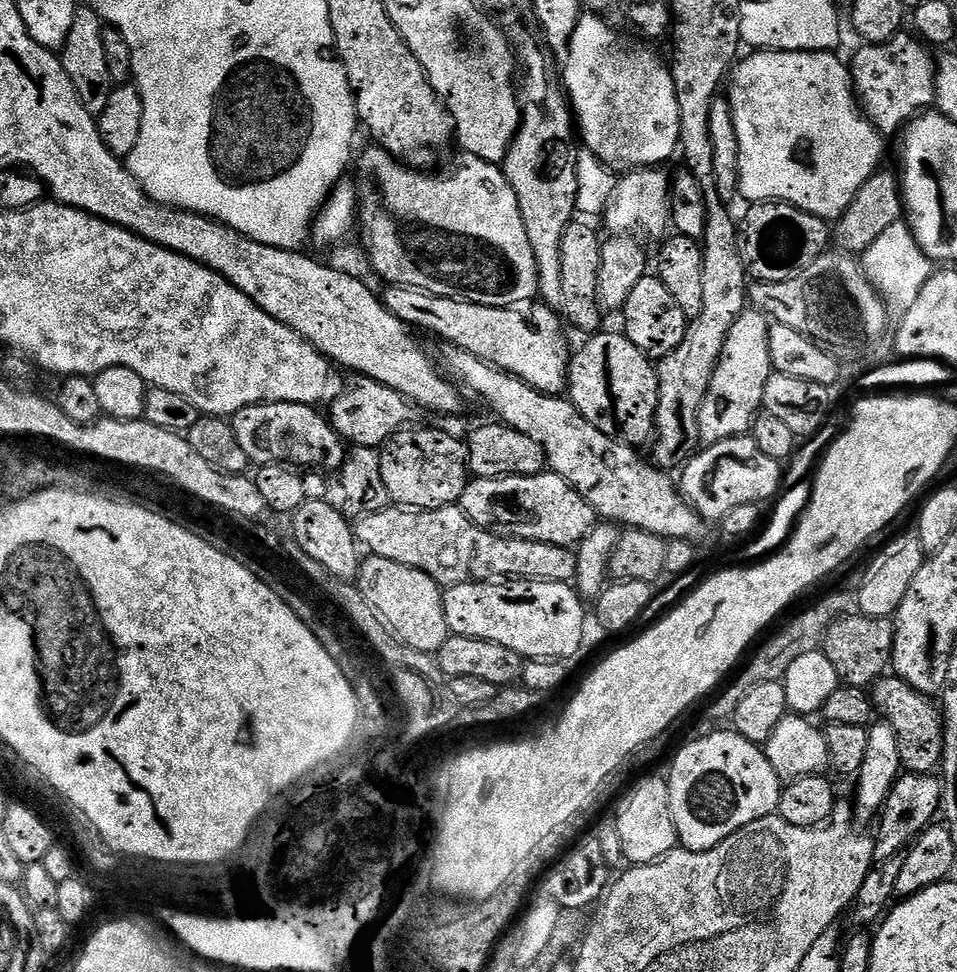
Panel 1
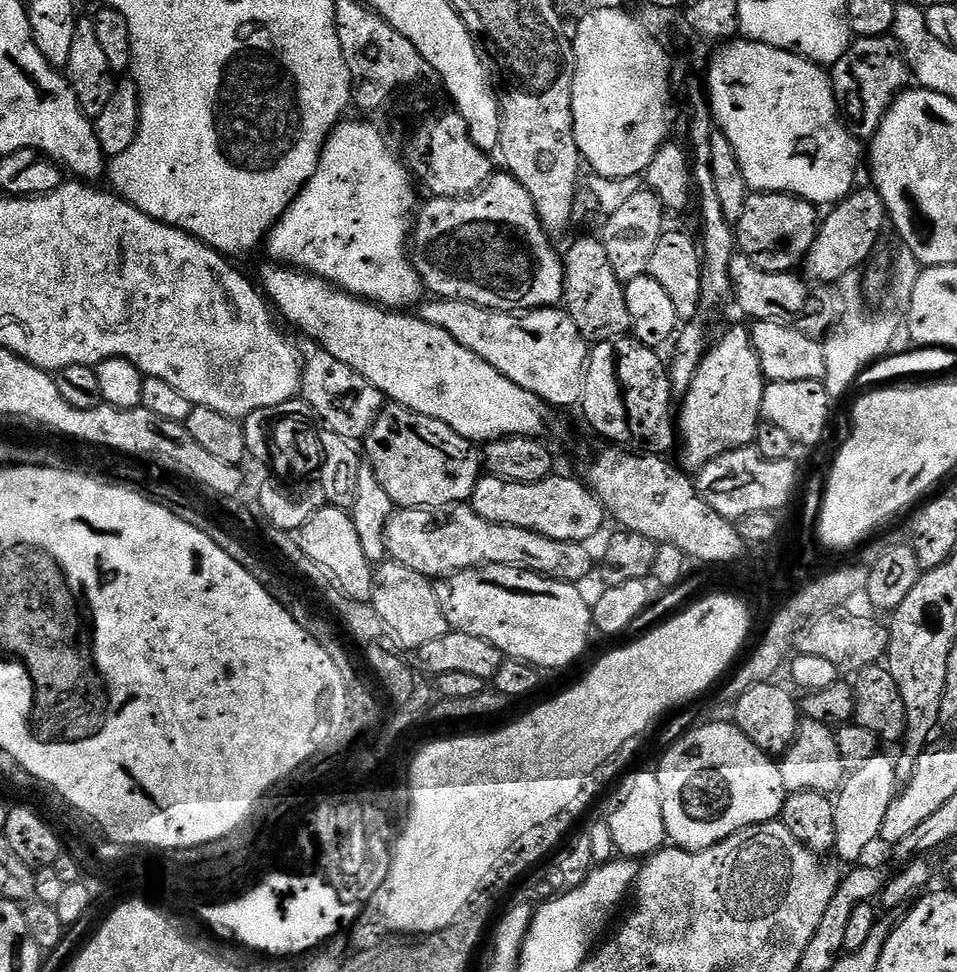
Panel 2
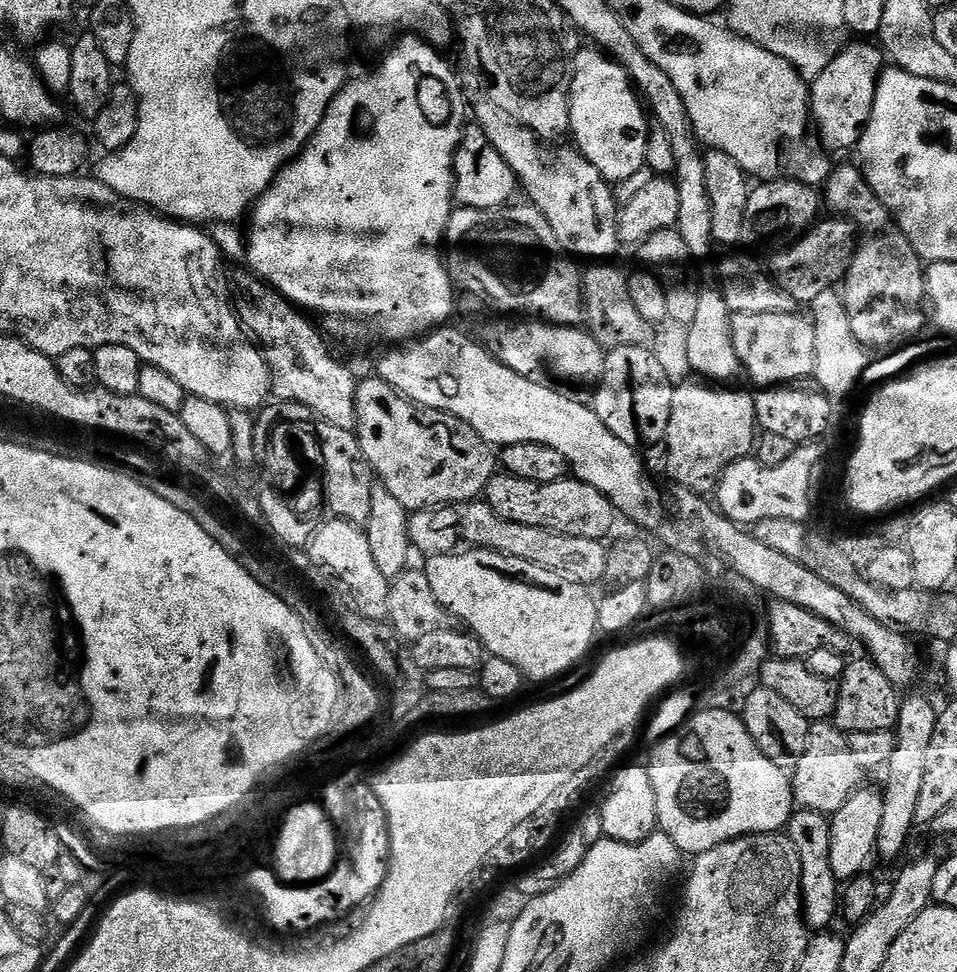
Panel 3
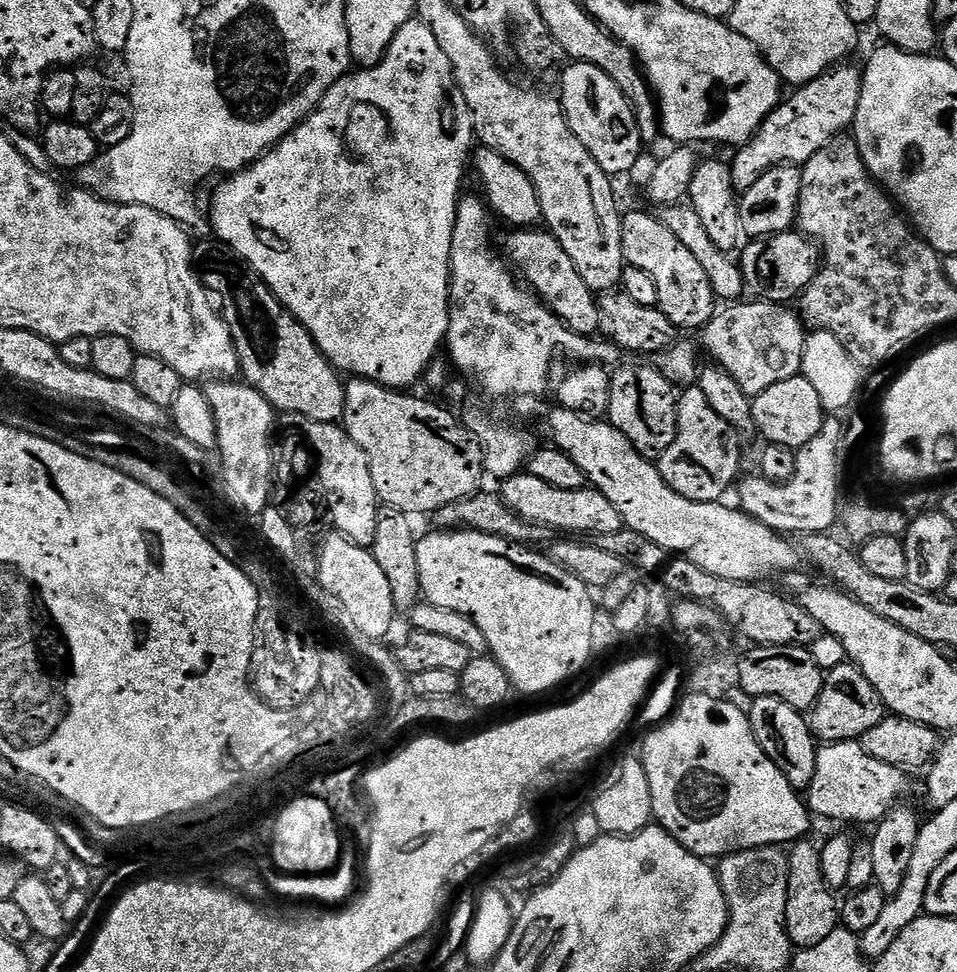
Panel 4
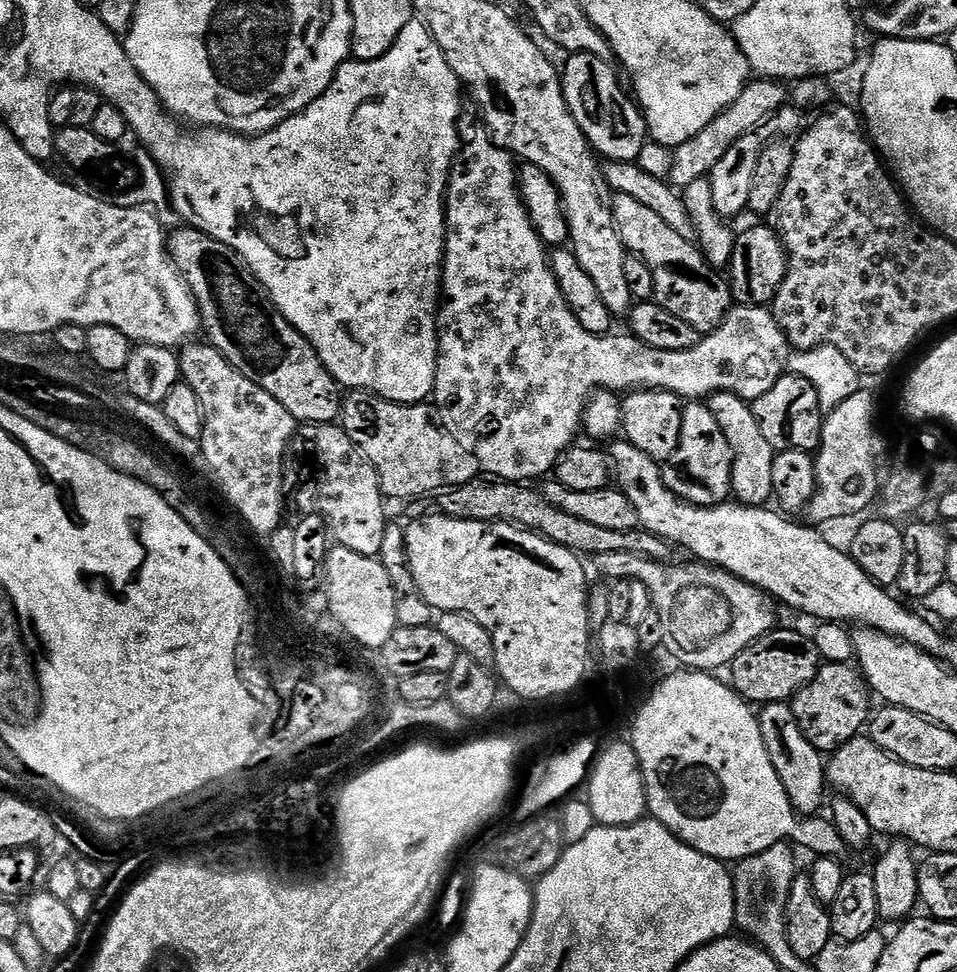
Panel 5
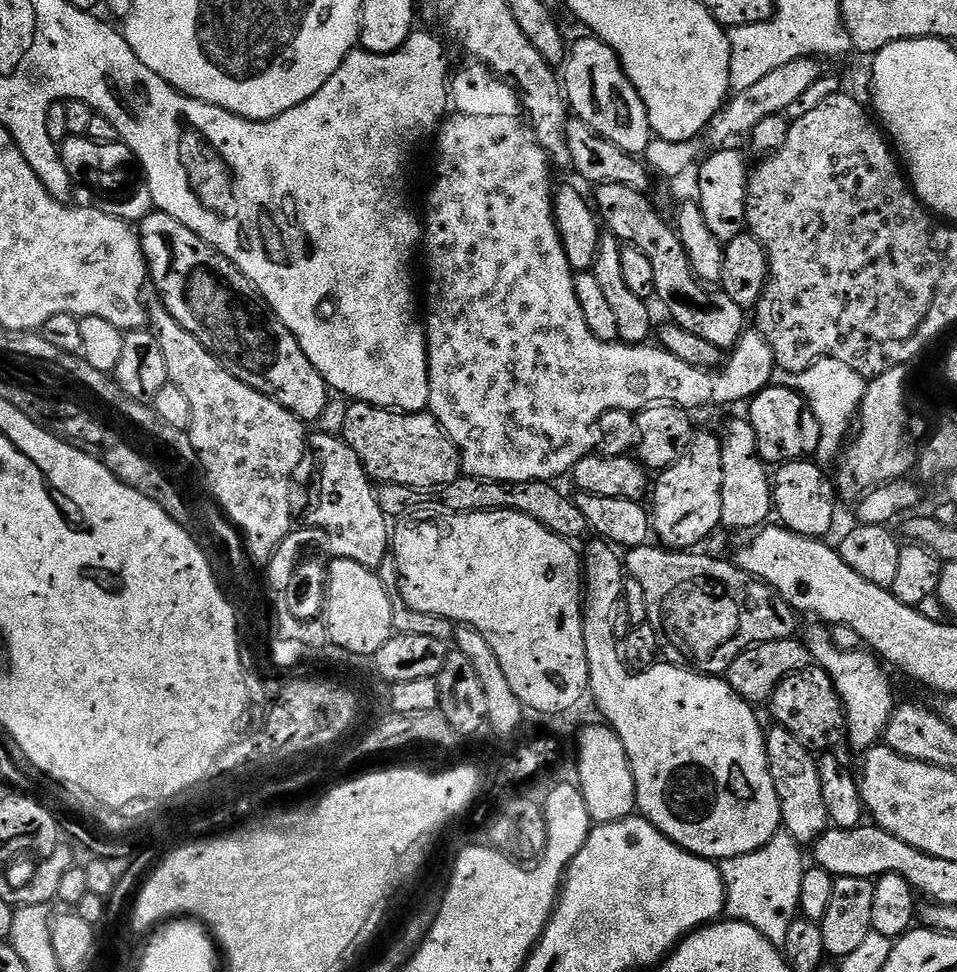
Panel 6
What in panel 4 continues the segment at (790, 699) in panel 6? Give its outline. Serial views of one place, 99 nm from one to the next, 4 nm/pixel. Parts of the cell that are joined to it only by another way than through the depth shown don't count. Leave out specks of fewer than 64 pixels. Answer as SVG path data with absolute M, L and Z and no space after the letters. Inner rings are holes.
M851 662L827 669L824 685L815 706L810 710L810 727L817 741L824 744L837 744L843 740L859 741L878 722L882 722L886 709L878 690L862 674L862 670Z

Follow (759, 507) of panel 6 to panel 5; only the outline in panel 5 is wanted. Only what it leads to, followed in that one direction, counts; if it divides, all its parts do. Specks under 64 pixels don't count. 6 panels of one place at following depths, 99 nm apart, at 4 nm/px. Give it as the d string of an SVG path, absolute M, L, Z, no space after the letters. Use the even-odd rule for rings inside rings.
M715 392L707 397L708 409L718 418L718 426L722 426L722 434L726 434L726 442L730 442L732 455L732 491L731 495L739 503L749 508L759 508L772 500L772 472L776 451L766 442L762 429L758 427L758 418L754 418L752 405L729 392Z

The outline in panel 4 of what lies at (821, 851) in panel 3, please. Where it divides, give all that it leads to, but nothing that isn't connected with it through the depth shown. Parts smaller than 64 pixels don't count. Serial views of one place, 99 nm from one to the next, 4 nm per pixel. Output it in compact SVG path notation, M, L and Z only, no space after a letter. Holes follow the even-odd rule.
M800 842L791 849L790 867L788 869L788 897L786 898L786 930L790 942L797 949L810 948L817 946L818 942L823 942L830 934L835 932L836 928L841 927L840 909L841 901L836 901L837 893L826 882L822 874L820 865L820 848L817 845L808 844L809 842Z

